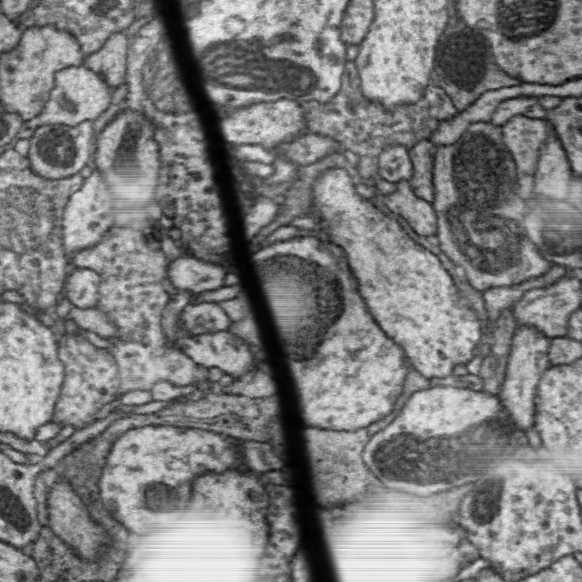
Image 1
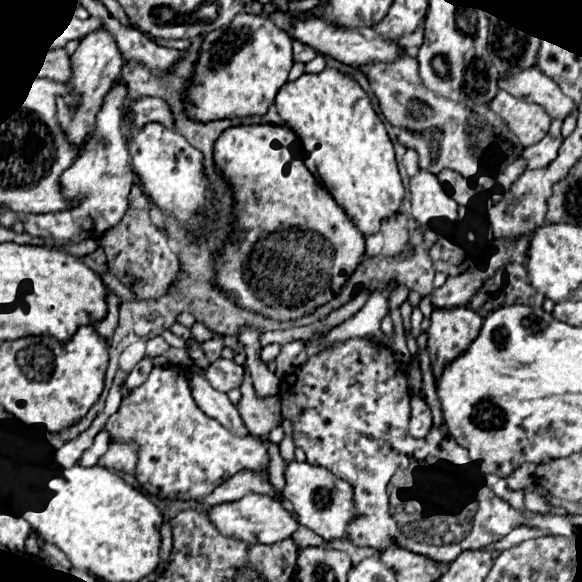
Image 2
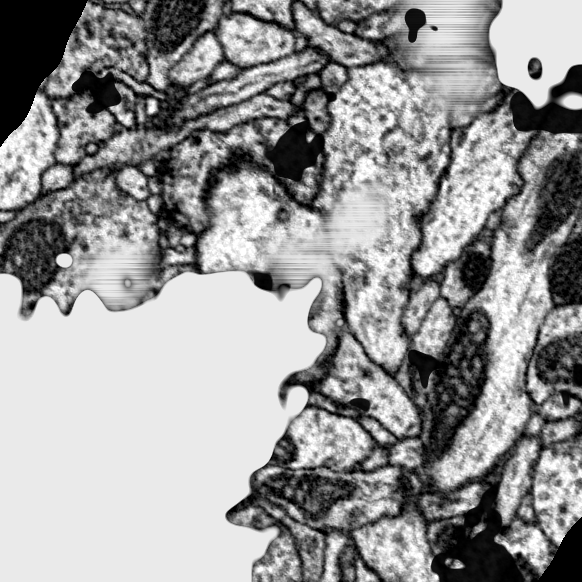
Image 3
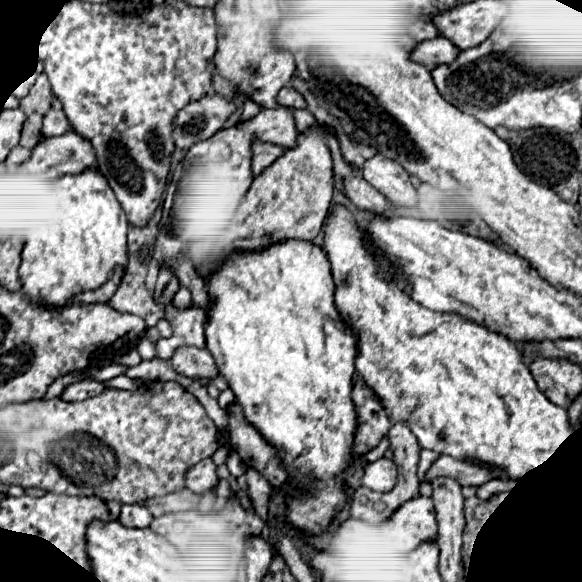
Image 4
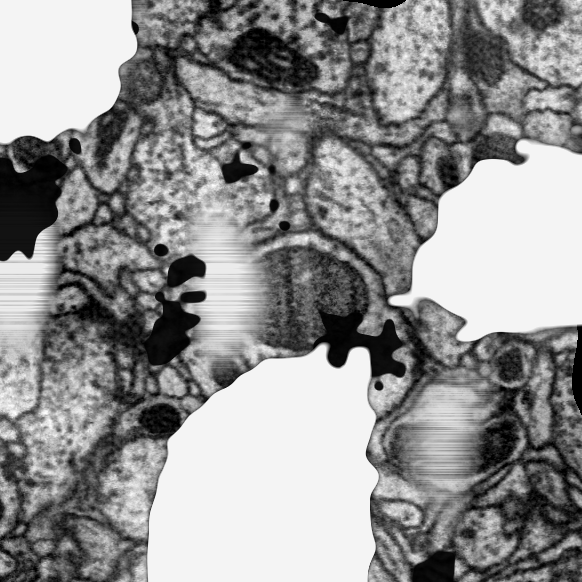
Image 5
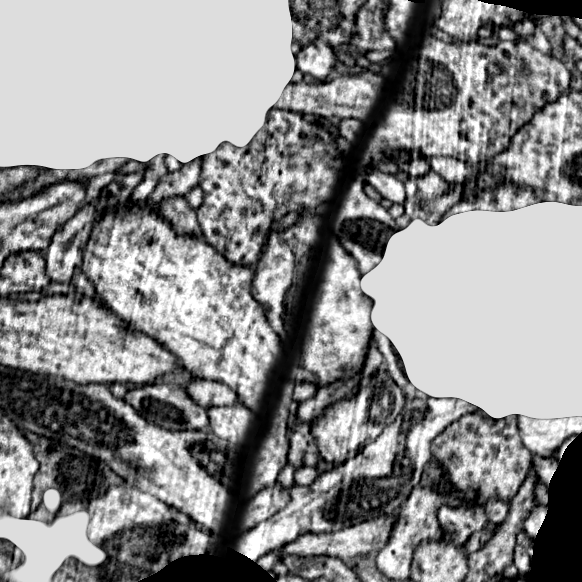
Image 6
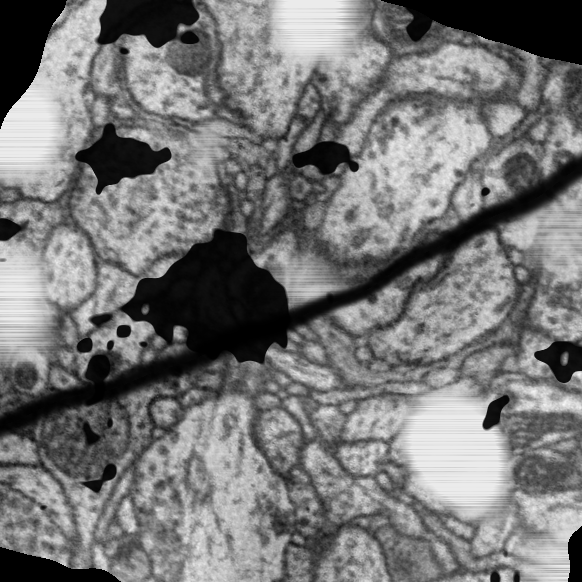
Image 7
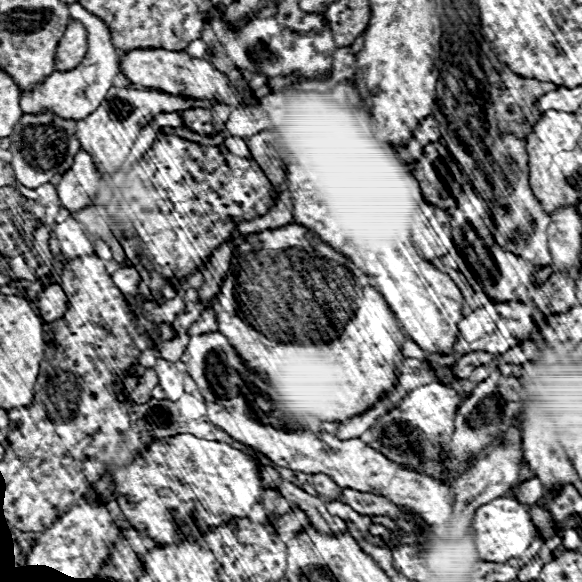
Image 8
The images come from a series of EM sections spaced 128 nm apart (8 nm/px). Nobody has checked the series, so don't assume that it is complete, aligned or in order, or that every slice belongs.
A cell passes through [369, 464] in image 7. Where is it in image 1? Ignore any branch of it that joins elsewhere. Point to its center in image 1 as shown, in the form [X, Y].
[394, 166]

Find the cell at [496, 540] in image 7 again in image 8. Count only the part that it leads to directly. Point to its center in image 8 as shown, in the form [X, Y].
[564, 228]

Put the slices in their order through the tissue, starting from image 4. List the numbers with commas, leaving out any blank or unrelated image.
4, 3, 6, 8, 5, 1, 2, 7

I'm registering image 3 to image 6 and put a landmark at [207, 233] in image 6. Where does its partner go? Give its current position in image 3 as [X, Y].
[326, 165]

